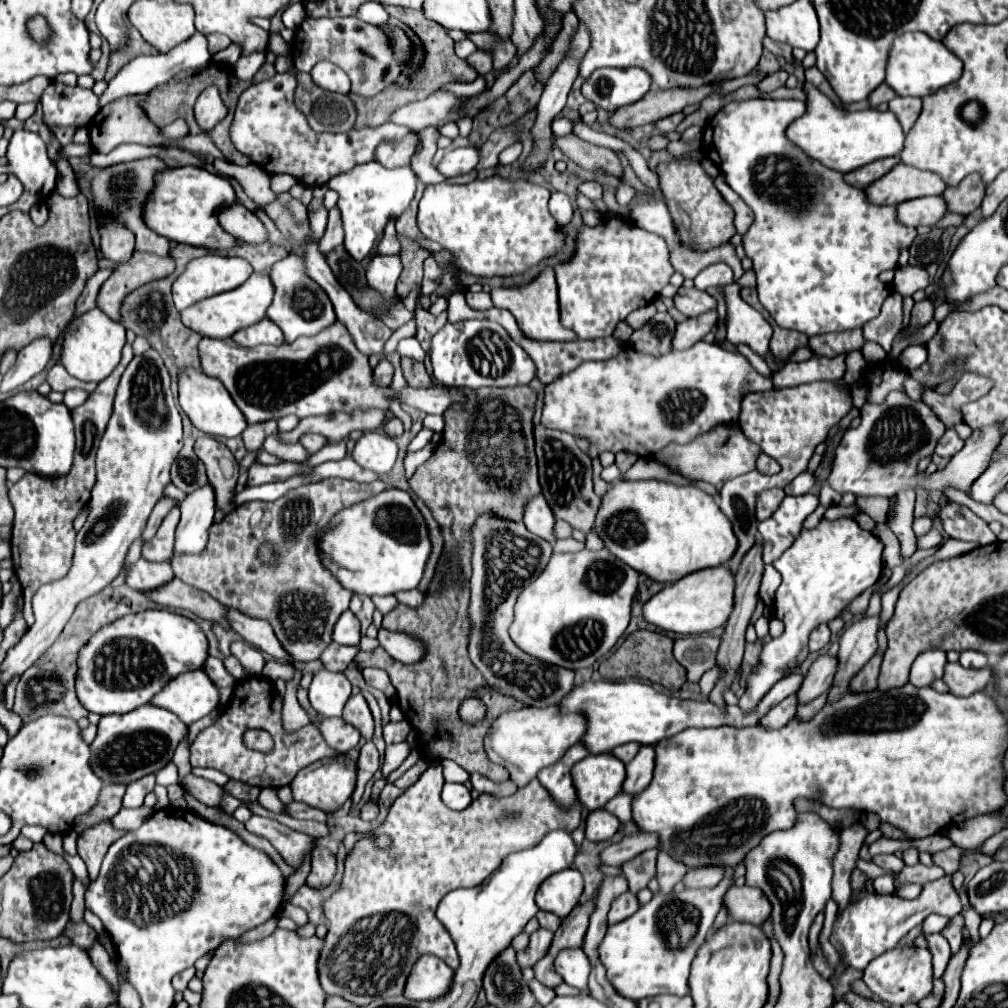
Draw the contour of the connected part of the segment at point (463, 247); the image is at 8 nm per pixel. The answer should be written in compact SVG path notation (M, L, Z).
M492 176L470 184L426 186L420 208L418 228L454 256L456 266L478 278L524 274L542 260L556 256L566 244L566 234L548 212L550 190L526 178L510 180Z

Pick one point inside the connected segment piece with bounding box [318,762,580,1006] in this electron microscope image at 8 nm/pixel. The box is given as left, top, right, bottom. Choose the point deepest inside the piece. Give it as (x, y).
(383, 920)

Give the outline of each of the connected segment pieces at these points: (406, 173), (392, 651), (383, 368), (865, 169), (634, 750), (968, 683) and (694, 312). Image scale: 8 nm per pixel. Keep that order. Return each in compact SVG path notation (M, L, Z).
M372 160L354 166L350 172L334 176L328 182L328 186L340 194L338 208L342 212L342 222L344 222L344 246L354 260L362 262L374 248L376 238L384 232L388 220L398 220L410 206L416 194L418 176L412 170L412 166L384 168L382 164Z
M380 628L378 642L380 642L380 648L384 648L394 660L398 660L402 664L414 664L424 654L422 642L418 642L406 634L400 634L400 632L390 632L390 630Z
M386 358L380 360L378 366L374 368L374 384L378 384L378 386L390 386L392 372L394 372L392 364L390 364Z
M892 156L892 158L884 158L884 160L876 160L874 164L866 164L854 172L848 172L844 174L844 180L854 186L854 188L868 188L874 180L882 178L886 172L890 172L896 164L900 162L900 156Z
M628 742L628 744L622 744L622 746L614 748L612 754L614 754L618 760L622 760L624 764L628 764L628 762L638 754L638 750L640 750L640 744L638 744L638 742Z
M958 662L946 664L944 668L944 682L954 696L970 696L980 692L992 678L990 668L962 668Z
M684 286L674 296L674 304L684 316L698 316L704 312L716 310L718 306L716 298L710 296L708 292L702 292L698 288L684 288Z

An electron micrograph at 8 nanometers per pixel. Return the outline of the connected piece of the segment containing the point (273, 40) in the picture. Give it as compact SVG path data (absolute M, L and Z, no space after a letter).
M272 34L272 36L270 36L268 48L270 48L276 56L288 56L288 58L290 58L290 46L286 44L286 40L284 40L280 34Z

